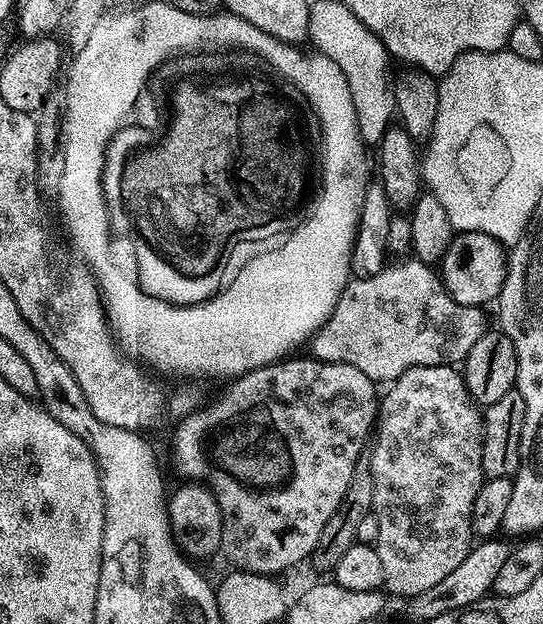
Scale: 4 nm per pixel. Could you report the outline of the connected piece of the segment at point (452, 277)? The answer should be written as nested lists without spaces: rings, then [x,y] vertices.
[[[462,231],[454,234],[449,243],[439,264],[439,276],[445,284],[445,292],[459,305],[484,308],[485,303],[492,304],[500,296],[506,266],[506,250],[495,241],[495,237],[487,237],[487,233]]]

